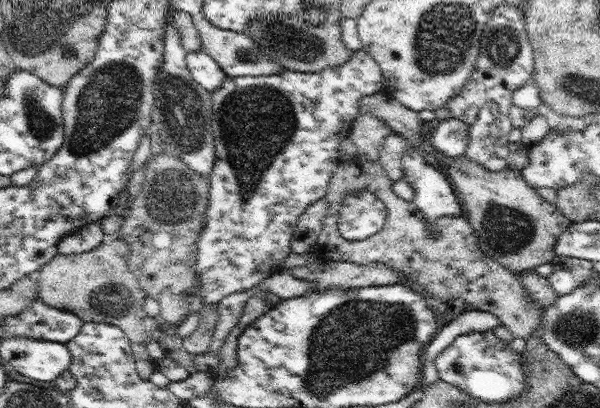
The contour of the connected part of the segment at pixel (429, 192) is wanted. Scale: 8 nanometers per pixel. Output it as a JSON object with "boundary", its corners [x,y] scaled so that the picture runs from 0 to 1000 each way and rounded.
{"boundary":[[[678,363],[668,385],[673,436],[692,468],[688,493],[718,542],[737,529],[768,529],[770,500],[748,436],[695,365]]]}

